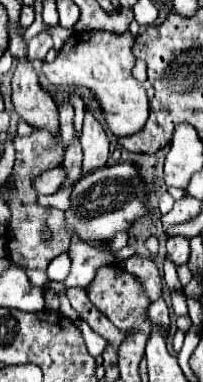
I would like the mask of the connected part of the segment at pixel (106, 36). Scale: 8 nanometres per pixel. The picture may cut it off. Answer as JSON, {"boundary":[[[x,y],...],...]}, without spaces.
{"boundary":[[[105,30],[73,32],[59,50],[57,58],[49,64],[43,64],[43,74],[49,78],[49,82],[73,82],[91,88],[97,94],[101,108],[109,108],[109,116],[105,114],[105,118],[109,120],[109,130],[119,138],[137,134],[149,116],[145,88],[131,76],[131,68],[135,64],[131,46],[133,34],[129,30],[121,34]]]}

